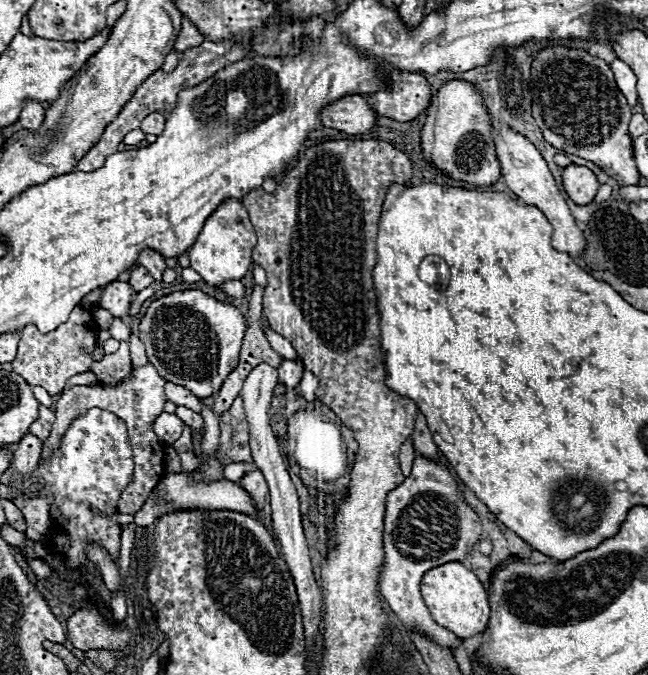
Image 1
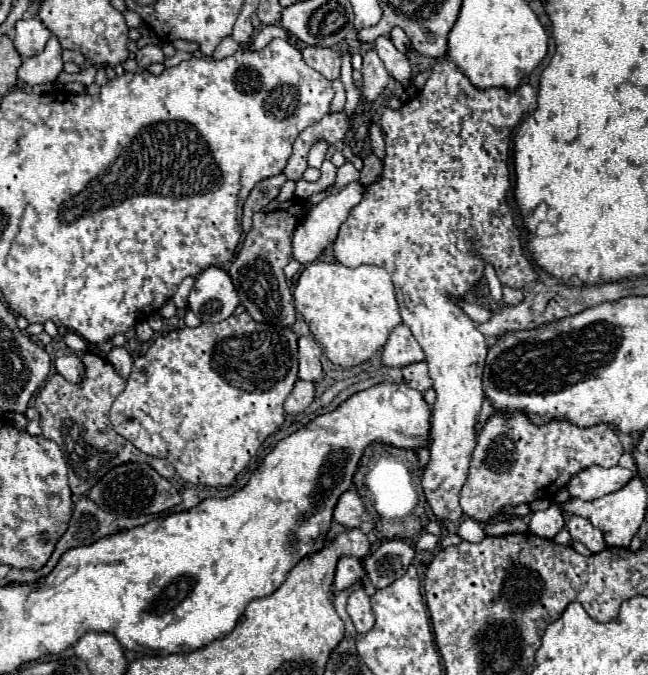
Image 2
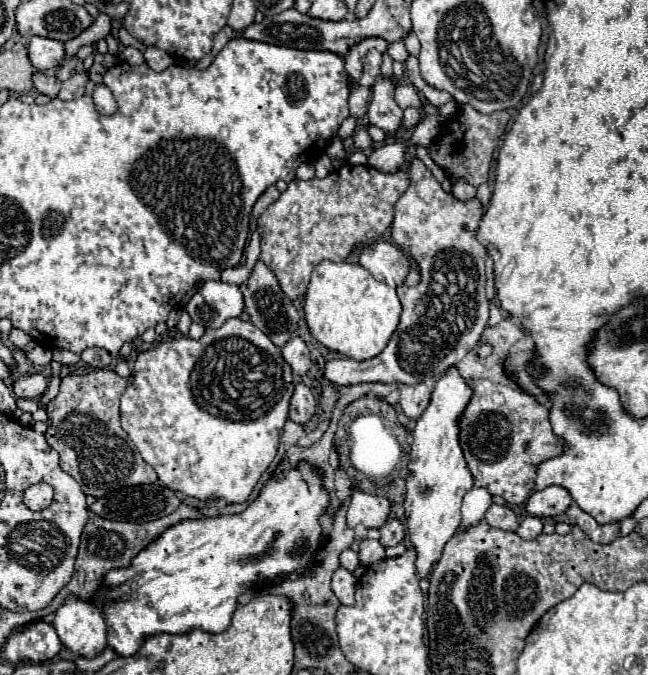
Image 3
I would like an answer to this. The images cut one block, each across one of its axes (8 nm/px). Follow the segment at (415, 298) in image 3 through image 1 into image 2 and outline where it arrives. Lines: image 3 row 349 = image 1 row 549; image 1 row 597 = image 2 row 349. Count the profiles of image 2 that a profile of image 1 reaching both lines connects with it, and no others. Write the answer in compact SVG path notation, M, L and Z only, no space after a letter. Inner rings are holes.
M400 324L392 330L388 342L382 348L382 366L388 368L404 368L408 364L422 362L424 354L420 344L410 334L410 328Z

